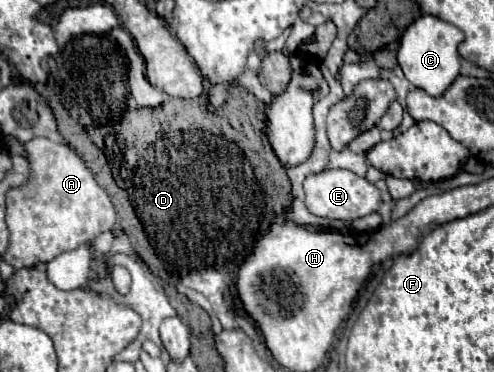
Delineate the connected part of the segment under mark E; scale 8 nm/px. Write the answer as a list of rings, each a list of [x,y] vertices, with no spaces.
[[[325,169],[323,173],[307,177],[303,187],[305,187],[307,209],[319,217],[353,221],[377,211],[381,205],[381,191],[373,183],[369,183],[365,177],[357,177],[355,173],[345,169]]]

